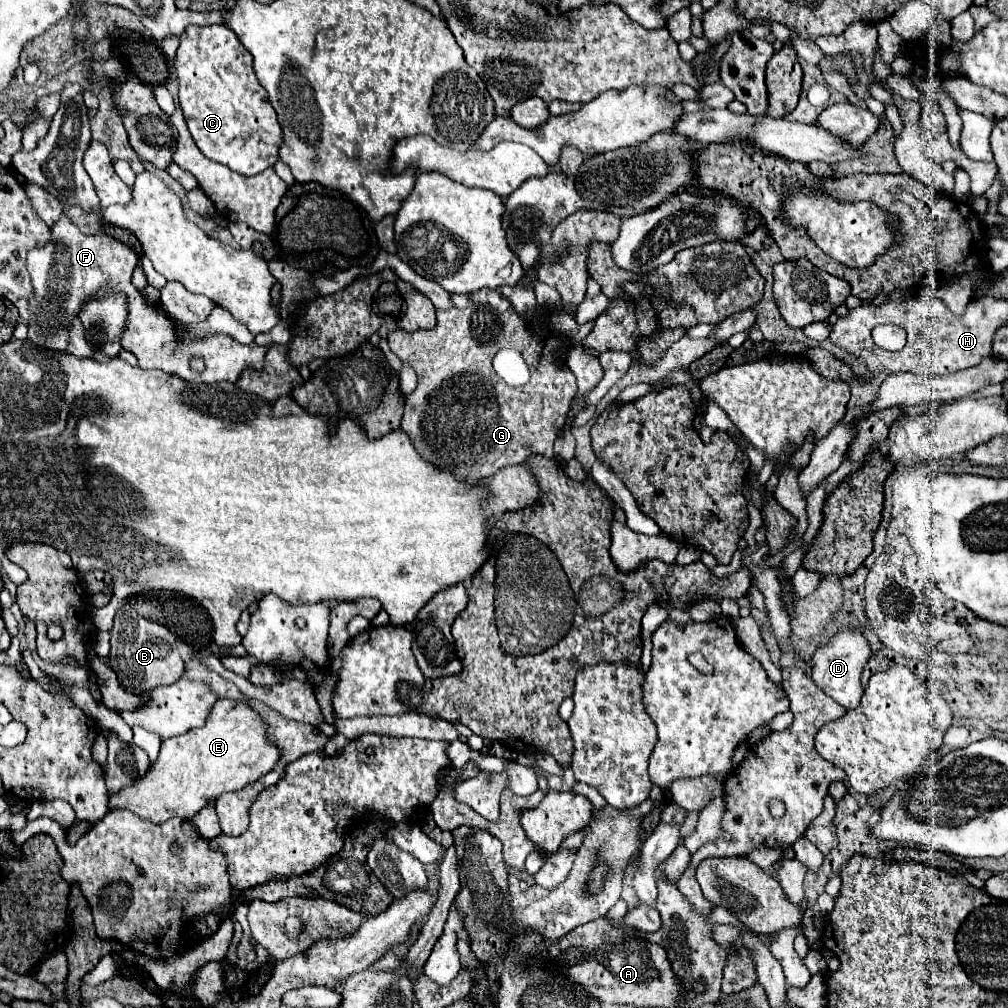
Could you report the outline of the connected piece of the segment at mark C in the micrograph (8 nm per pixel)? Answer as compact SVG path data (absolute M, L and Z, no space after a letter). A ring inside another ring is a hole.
M191 25L181 35L179 101L187 127L207 159L227 165L241 175L257 175L277 163L281 127L275 109L255 77L251 53L247 53L237 35L225 25Z

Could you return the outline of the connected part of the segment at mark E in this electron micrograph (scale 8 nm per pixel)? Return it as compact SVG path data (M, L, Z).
M219 699L203 727L163 741L159 759L147 775L133 787L111 795L109 809L129 809L151 823L165 823L171 817L191 819L221 793L239 791L263 773L269 773L279 757L279 747L269 741L265 721L251 705L235 699Z

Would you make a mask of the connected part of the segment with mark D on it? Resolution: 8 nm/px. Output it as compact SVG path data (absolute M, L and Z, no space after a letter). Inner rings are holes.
M845 629L837 633L837 637L829 645L817 649L813 657L813 681L817 683L819 689L823 689L829 697L833 697L839 705L843 705L845 709L855 709L855 705L859 705L861 695L863 695L859 675L869 657L871 657L871 649L869 649L867 639L859 631Z

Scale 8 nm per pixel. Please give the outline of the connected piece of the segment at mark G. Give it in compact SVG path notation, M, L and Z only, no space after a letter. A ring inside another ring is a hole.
M481 289L471 293L469 299L471 303L465 309L437 309L435 329L395 329L389 333L387 341L391 351L401 361L409 363L419 379L417 389L407 395L401 429L411 437L417 451L427 461L455 471L455 475L465 481L479 481L495 475L503 467L519 465L531 455L543 455L547 459L553 457L553 441L565 427L571 399L575 395L575 377L565 365L571 343L553 327L551 315L535 321L535 325L527 325L527 321L515 313L513 305L499 291ZM499 349L515 349L523 355L531 375L523 387L507 387L505 381L493 373L491 359Z

